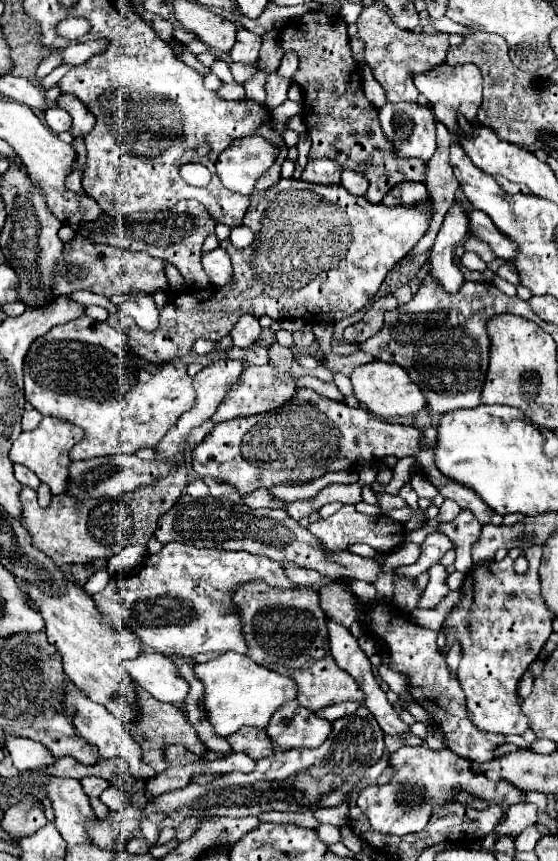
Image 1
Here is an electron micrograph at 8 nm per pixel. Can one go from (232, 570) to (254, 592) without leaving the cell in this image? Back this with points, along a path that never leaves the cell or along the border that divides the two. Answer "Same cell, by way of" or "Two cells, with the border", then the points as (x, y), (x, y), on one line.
Two cells, with the border (243, 630), (240, 611), (233, 603), (233, 595), (238, 588), (250, 582), (263, 582), (270, 586), (270, 588), (277, 588), (278, 590), (294, 589)

